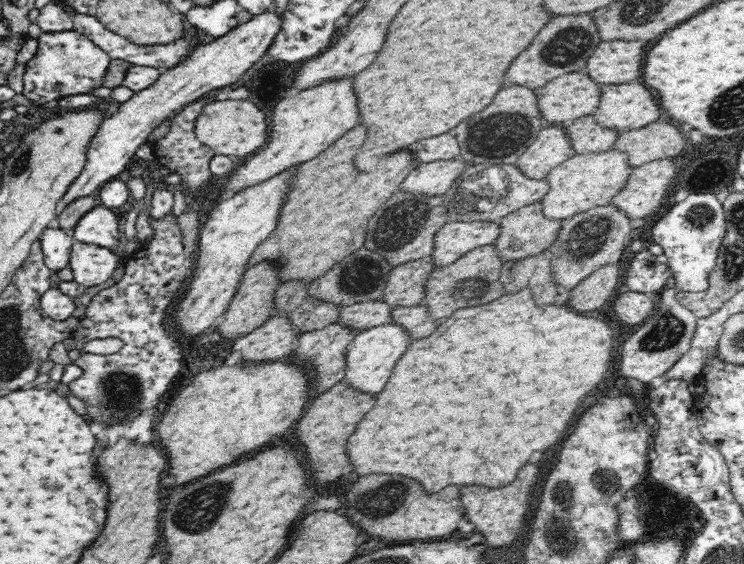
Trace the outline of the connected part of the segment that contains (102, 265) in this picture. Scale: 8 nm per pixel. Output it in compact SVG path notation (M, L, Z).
M79 241L73 243L70 262L74 281L88 288L104 284L120 266L111 249Z

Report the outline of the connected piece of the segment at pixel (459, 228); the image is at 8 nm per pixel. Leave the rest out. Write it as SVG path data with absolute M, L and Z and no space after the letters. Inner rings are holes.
M450 220L436 236L433 256L437 267L453 264L466 252L496 243L502 234L501 220Z

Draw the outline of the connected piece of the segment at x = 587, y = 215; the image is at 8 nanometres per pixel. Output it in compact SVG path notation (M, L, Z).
M614 202L585 210L568 218L558 240L549 250L552 251L552 262L560 285L564 289L574 289L602 266L618 261L620 256L614 256L614 252L630 240L634 232L632 219Z

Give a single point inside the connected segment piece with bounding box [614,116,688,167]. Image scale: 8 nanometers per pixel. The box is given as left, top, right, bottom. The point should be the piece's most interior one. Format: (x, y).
(663, 138)

